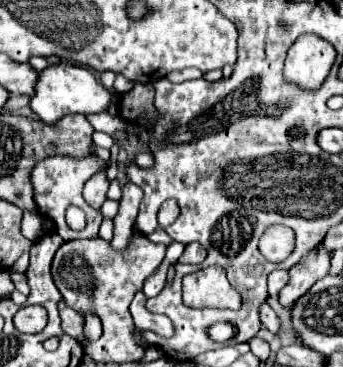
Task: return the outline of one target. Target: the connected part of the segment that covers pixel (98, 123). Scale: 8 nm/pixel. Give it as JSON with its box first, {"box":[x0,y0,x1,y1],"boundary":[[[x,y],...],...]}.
{"box":[87,112,127,134],"boundary":[[[101,112],[101,114],[95,114],[95,116],[87,116],[89,124],[95,128],[95,130],[101,130],[105,134],[115,134],[117,130],[125,130],[127,124],[123,122],[123,118],[119,116],[111,116],[109,112]]]}

